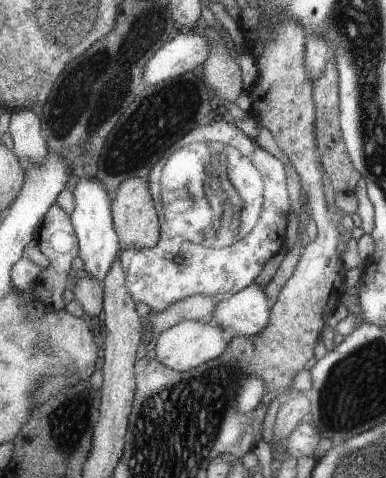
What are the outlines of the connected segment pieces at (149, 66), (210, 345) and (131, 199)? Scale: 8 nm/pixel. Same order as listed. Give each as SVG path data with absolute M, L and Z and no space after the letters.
M182 32L168 40L145 64L142 86L158 85L169 78L192 74L196 66L207 61L211 46L206 35Z
M180 321L159 334L155 344L157 357L165 367L175 371L189 371L199 364L219 357L230 345L232 336L218 324L211 322Z
M134 177L124 181L113 202L113 213L116 230L126 247L147 249L158 244L162 235L162 224L159 222L158 210L147 180Z

